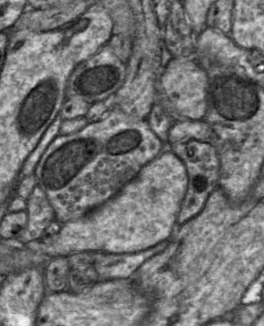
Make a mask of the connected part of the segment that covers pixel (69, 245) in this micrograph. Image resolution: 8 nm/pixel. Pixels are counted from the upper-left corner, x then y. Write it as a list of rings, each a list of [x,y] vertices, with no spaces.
[[[165,148],[112,198],[81,218],[64,223],[52,241],[31,241],[24,246],[49,258],[83,251],[120,254],[146,250],[172,237],[187,188],[184,163]]]

